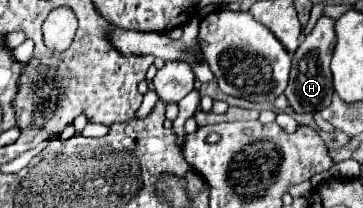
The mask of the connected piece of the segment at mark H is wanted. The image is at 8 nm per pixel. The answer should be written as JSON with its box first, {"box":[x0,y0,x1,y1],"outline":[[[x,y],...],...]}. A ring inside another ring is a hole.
{"box":[286,16,336,114],"outline":[[[320,16],[314,30],[306,36],[306,40],[298,46],[298,50],[292,56],[292,72],[290,82],[286,88],[286,98],[290,106],[296,112],[308,112],[314,114],[330,104],[334,88],[332,88],[332,72],[330,72],[330,60],[336,46],[336,32],[334,32],[334,20],[330,16]]]}

